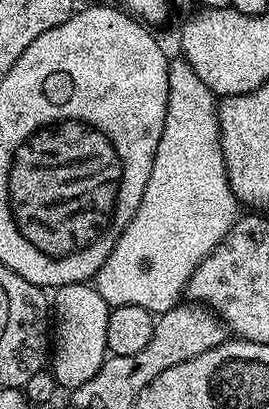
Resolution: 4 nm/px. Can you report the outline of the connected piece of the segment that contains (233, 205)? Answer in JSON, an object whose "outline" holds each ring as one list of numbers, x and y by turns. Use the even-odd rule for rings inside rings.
{"outline":[[173,60,168,67,166,123,162,127,162,139,158,139,158,151,154,155,154,167,150,167,146,191,142,191,142,203,138,203,134,219,124,228,106,263,102,263,94,278,98,295,106,299,109,307,146,307,146,311,154,315,170,311,185,296,192,272,204,257,210,255,212,248,224,240,229,227,236,222,238,202,226,175,217,108,216,94,202,83,202,79,198,79,198,75,194,75,188,61]]}

